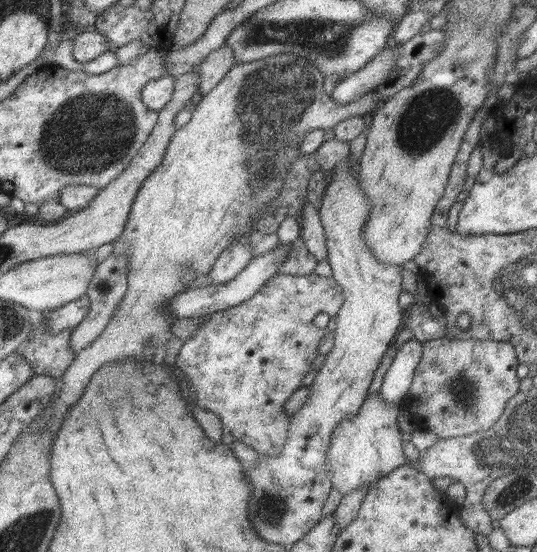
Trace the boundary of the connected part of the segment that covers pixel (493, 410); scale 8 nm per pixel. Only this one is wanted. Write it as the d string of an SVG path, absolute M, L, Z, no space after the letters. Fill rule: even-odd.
M439 338L421 344L420 359L408 391L407 406L411 406L413 420L434 432L439 439L455 438L488 429L503 413L507 402L519 392L518 366L515 349L507 342L495 340L449 340Z

